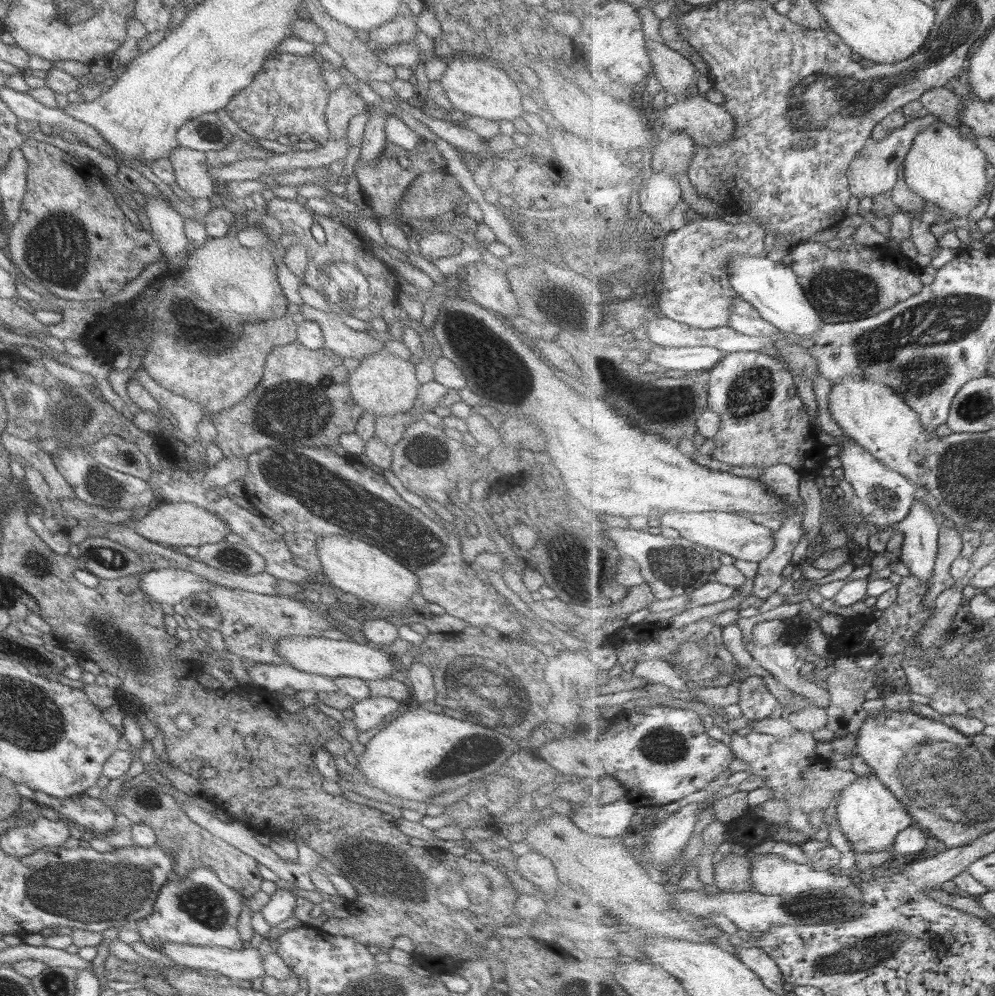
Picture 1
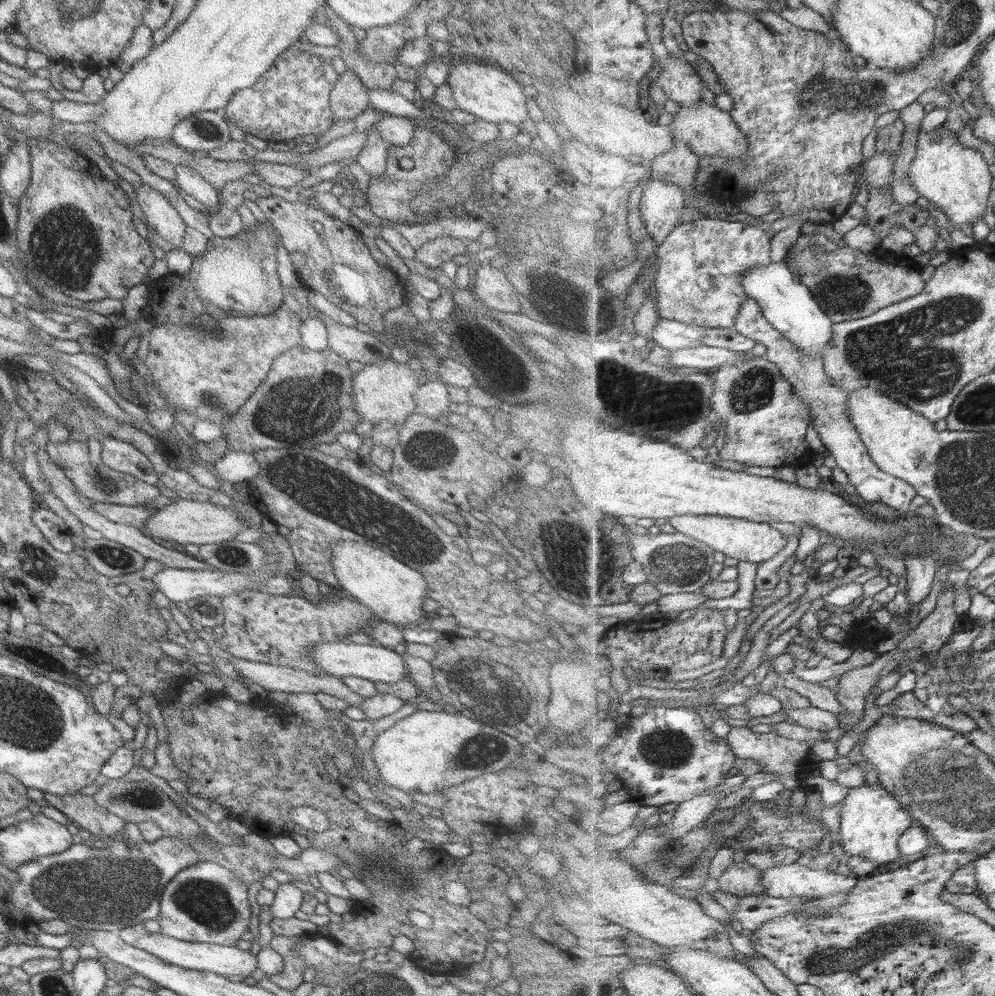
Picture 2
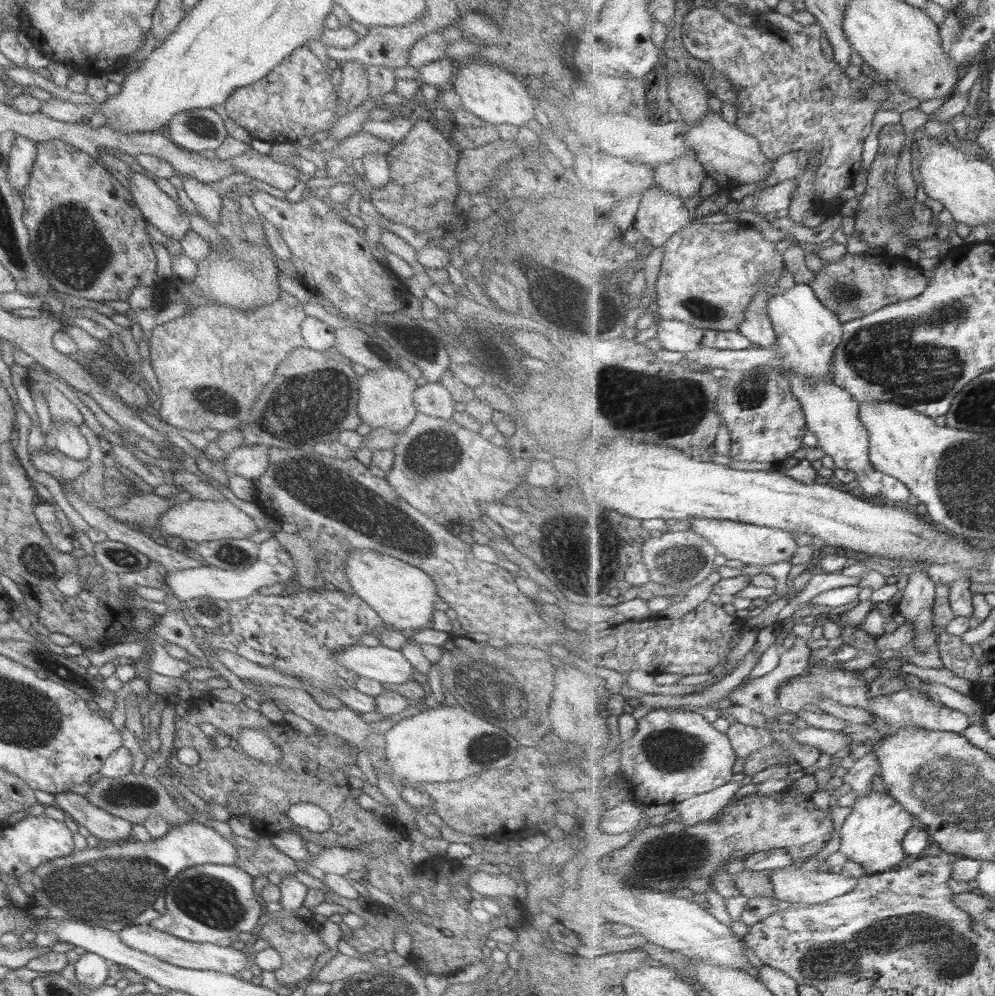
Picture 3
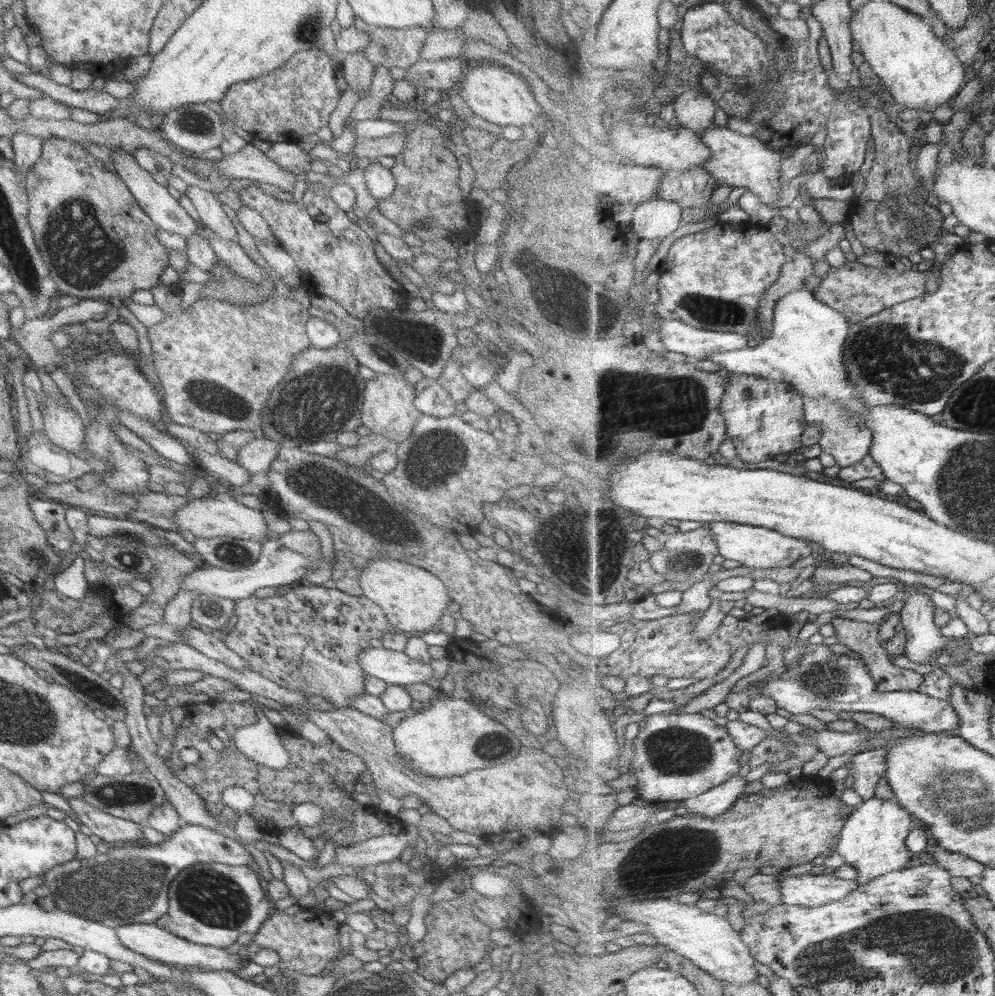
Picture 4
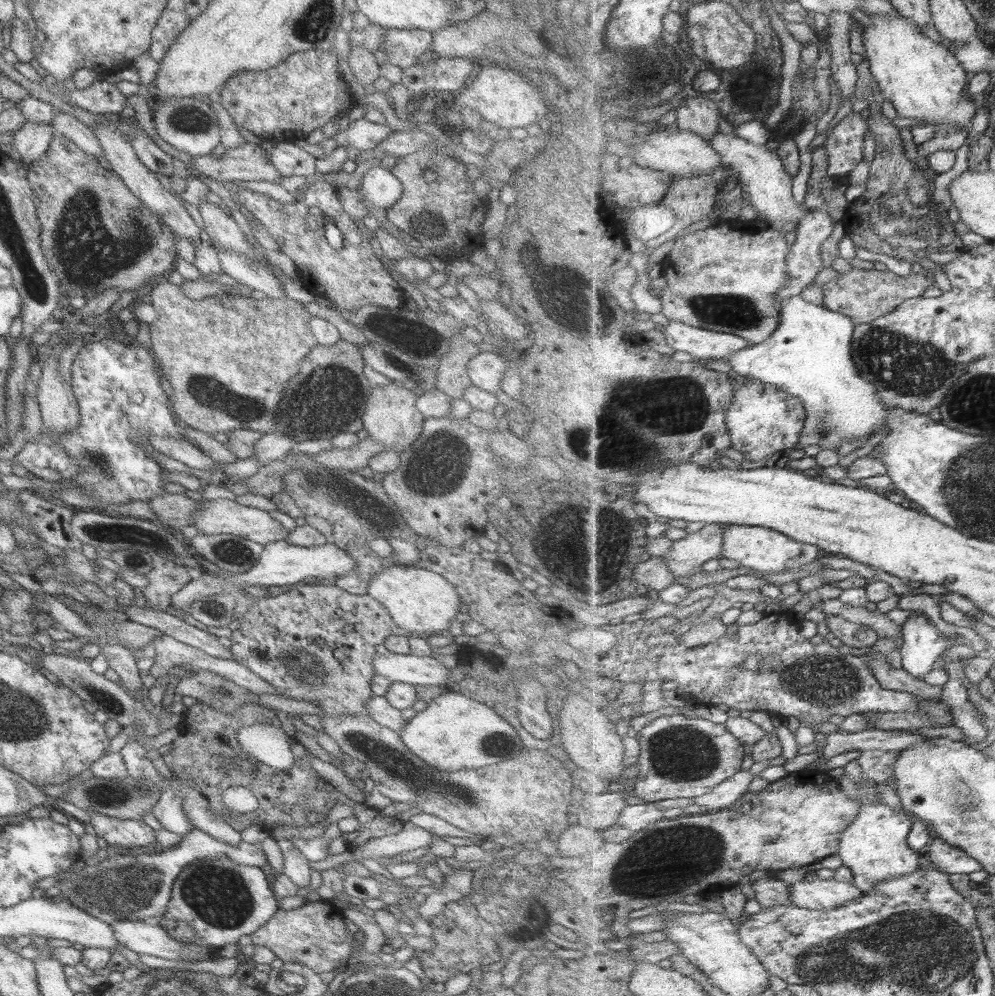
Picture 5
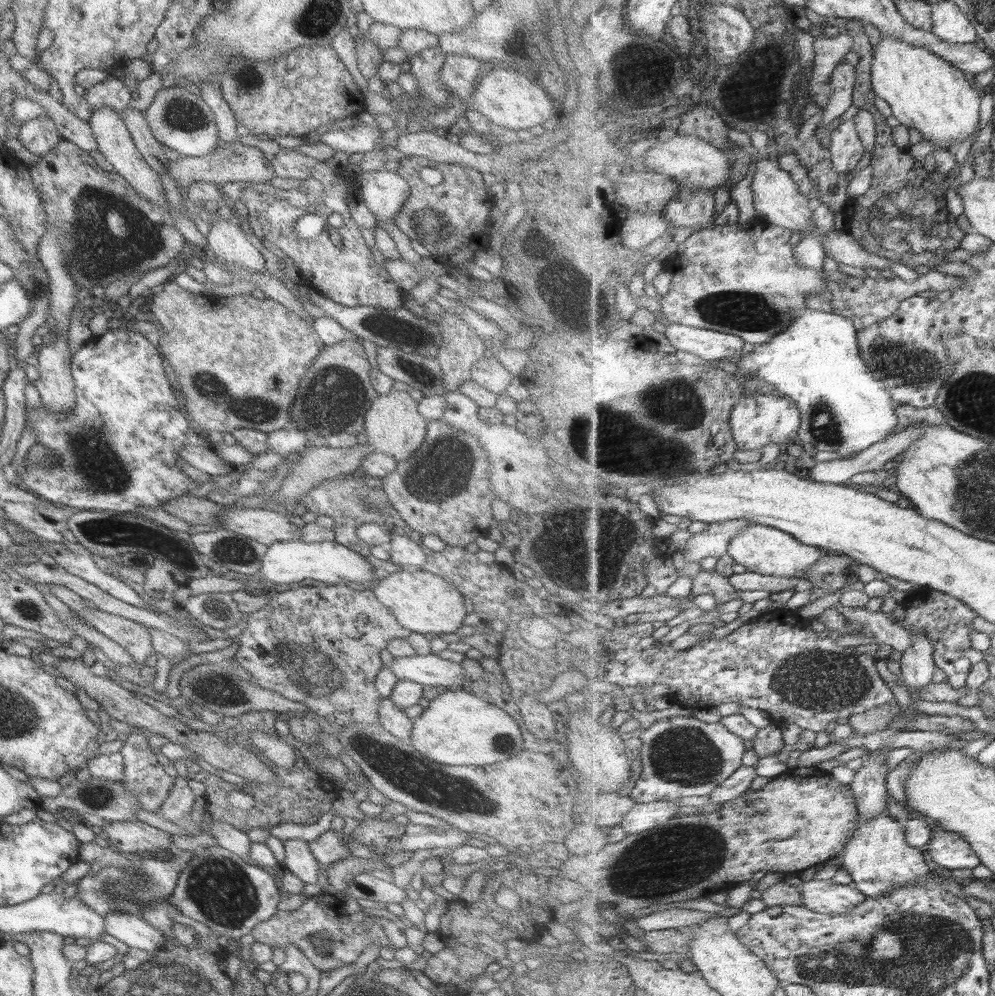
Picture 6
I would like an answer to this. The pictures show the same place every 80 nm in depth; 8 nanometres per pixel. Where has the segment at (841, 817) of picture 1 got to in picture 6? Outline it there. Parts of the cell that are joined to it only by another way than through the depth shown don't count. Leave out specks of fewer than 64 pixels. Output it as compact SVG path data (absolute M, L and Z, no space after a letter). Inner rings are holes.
M887 812L859 824L840 856L853 877L854 886L868 898L885 897L900 886L920 884L920 880L933 873L925 862L923 850L908 844L906 824L894 820Z

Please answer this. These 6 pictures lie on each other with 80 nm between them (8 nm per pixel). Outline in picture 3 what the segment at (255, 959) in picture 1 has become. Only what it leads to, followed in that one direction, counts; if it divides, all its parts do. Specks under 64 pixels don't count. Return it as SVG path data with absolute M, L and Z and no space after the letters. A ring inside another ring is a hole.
M149 922L147 924L135 924L135 926L124 926L117 931L120 941L125 946L178 967L193 970L209 969L213 972L233 975L235 972L243 970L247 966L245 965L245 955L239 950L233 949L232 947L217 946L216 944L184 941L151 928Z

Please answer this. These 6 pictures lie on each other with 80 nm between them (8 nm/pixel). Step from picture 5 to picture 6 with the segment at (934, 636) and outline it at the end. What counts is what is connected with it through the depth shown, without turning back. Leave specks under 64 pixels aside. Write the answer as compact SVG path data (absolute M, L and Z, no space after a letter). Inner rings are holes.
M911 632L914 643L902 653L899 661L902 680L910 688L923 688L933 683L933 674L938 668L933 658L932 640L924 632Z

